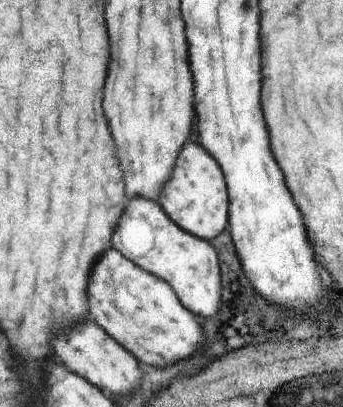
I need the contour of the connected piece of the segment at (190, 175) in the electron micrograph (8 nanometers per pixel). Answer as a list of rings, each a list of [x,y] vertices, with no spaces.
[[[192,141],[181,147],[161,198],[156,200],[179,228],[203,240],[215,239],[228,228],[230,208],[229,188],[225,188],[222,167],[207,151]]]

